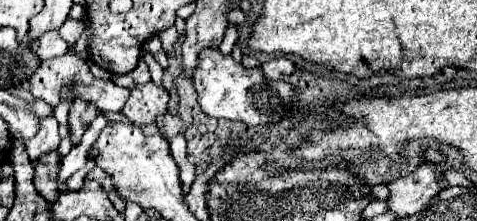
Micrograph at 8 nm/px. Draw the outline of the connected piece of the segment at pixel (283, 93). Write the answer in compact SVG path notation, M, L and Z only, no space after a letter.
M220 49L202 51L198 55L198 67L192 75L194 89L198 93L200 109L216 119L234 119L250 125L276 123L288 115L288 107L294 101L294 91L286 81L268 81L260 67L246 69L234 63L230 55L222 55Z

